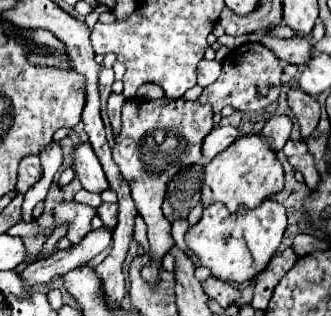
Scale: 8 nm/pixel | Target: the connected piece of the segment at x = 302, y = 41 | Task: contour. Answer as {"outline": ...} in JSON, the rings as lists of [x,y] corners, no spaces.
{"outline":[[[263,36],[259,40],[265,48],[271,48],[271,52],[275,52],[275,56],[279,56],[279,60],[301,66],[307,64],[311,58],[311,44],[307,36],[295,36],[289,40],[281,40],[281,38],[273,38],[273,36]]]}

